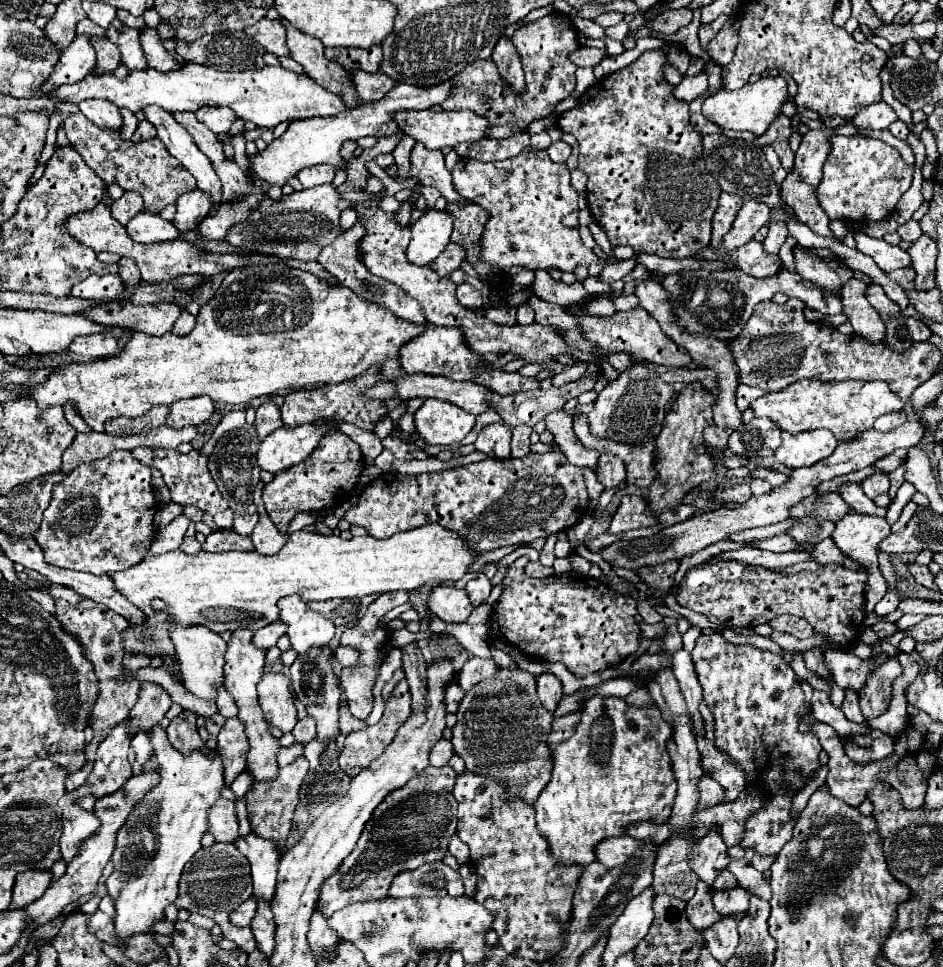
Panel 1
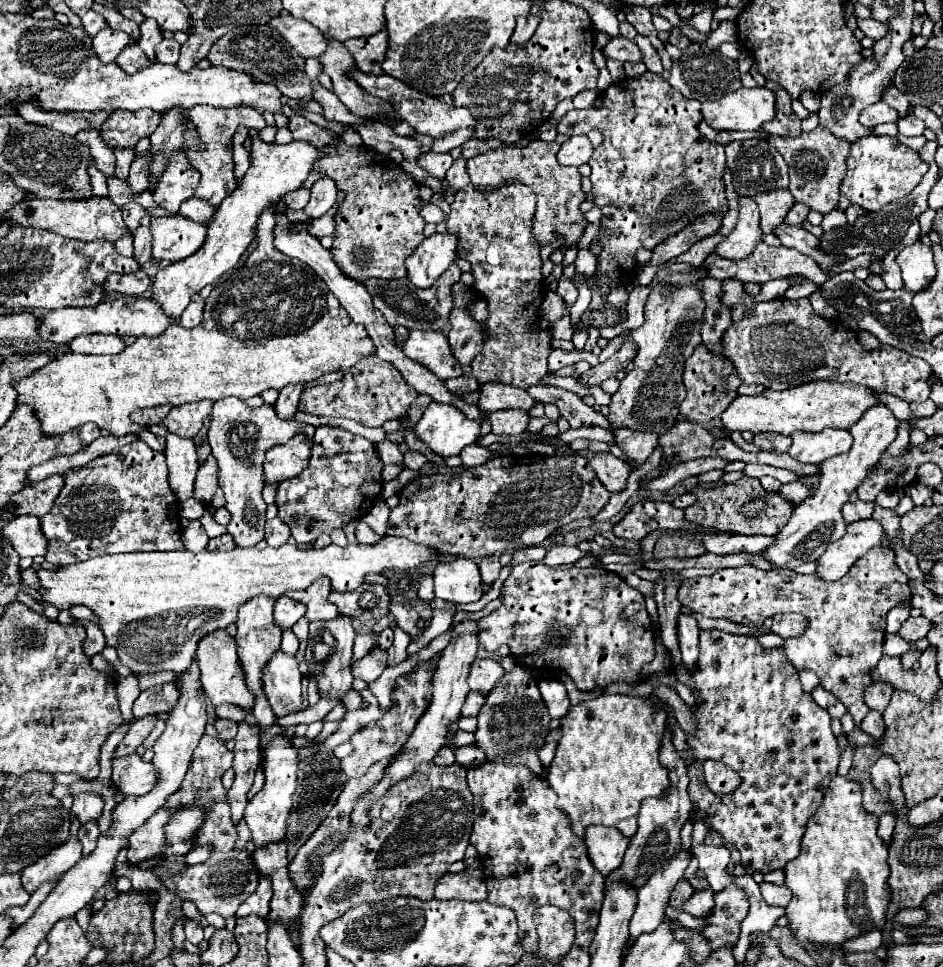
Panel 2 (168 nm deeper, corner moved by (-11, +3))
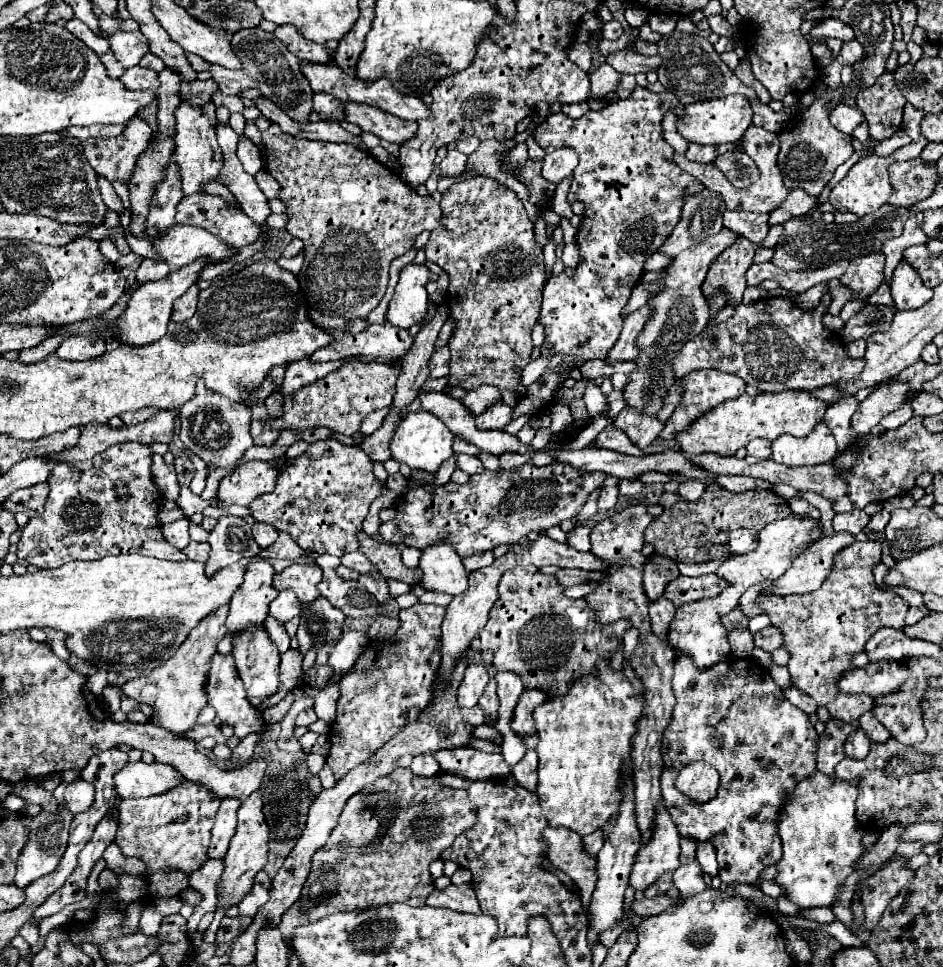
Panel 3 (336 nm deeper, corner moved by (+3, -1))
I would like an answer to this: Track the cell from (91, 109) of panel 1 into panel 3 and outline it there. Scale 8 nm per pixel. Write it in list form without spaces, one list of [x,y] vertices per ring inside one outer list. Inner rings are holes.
[[[134,117],[124,135],[116,139],[86,139],[82,141],[82,149],[88,163],[100,177],[108,179],[110,183],[124,181],[128,185],[136,161],[146,151],[150,139],[152,129],[142,123],[142,119]]]

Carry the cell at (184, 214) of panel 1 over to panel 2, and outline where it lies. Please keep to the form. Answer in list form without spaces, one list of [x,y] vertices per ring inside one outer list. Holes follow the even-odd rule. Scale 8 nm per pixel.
[[[210,105],[192,107],[188,111],[188,115],[190,115],[190,121],[196,125],[198,137],[200,137],[198,145],[186,149],[190,163],[194,163],[194,167],[198,167],[198,171],[202,175],[202,185],[198,187],[196,197],[218,207],[236,187],[236,177],[232,173],[232,169],[234,169],[232,135],[238,125],[244,125],[248,129],[262,127],[262,115],[258,111],[250,111],[250,109],[216,109]]]

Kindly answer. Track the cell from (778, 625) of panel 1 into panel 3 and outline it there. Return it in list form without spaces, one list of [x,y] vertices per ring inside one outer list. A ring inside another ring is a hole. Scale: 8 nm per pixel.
[[[770,625],[770,627],[754,633],[754,645],[772,653],[774,649],[782,647],[782,635],[780,635],[780,631],[776,631],[776,627]]]

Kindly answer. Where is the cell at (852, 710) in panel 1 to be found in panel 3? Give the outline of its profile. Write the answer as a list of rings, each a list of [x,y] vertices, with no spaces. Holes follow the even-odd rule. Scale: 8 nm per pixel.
[[[854,731],[848,739],[846,739],[846,745],[844,745],[844,753],[846,757],[850,759],[866,759],[870,751],[870,743],[868,743],[868,737],[860,731]]]

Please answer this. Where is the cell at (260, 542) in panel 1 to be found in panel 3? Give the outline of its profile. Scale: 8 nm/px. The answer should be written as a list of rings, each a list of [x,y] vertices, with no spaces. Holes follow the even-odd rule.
[[[254,523],[252,525],[252,535],[254,535],[254,541],[266,549],[270,547],[276,539],[278,539],[278,531],[272,527],[272,525],[266,525],[266,523]]]

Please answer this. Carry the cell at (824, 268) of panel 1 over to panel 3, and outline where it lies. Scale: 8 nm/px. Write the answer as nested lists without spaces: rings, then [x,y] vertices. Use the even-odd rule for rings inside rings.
[[[724,211],[724,227],[732,229],[752,243],[760,243],[768,235],[768,213],[752,213],[752,211]]]

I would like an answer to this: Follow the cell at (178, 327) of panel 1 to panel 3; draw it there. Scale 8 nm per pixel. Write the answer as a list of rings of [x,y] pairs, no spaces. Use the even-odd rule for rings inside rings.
[[[194,283],[182,297],[178,297],[174,301],[174,309],[172,309],[172,321],[188,321],[190,315],[196,311],[196,301],[198,301],[198,293],[200,293],[200,287]]]

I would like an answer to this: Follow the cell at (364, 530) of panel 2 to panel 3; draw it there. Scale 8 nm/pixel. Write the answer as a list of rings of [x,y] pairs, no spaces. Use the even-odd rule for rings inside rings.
[[[360,533],[360,551],[372,561],[372,565],[386,577],[386,579],[396,579],[404,581],[408,585],[418,585],[422,581],[422,571],[410,569],[402,563],[400,551],[392,543],[380,543],[366,533]]]

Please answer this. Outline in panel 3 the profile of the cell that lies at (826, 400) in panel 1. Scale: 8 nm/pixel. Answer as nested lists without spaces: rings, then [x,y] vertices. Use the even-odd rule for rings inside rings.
[[[782,391],[782,393],[760,393],[756,397],[742,395],[730,401],[724,401],[710,409],[708,413],[700,415],[692,423],[692,427],[674,435],[680,443],[680,449],[690,455],[700,453],[716,453],[722,457],[736,455],[740,447],[746,447],[752,439],[776,439],[782,433],[790,433],[794,437],[806,437],[816,423],[822,421],[826,413],[826,403],[814,399],[808,391]]]

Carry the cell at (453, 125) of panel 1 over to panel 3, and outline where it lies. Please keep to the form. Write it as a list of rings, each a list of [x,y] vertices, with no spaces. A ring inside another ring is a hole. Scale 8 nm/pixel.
[[[300,59],[300,69],[302,69],[304,77],[310,81],[310,87],[314,89],[314,93],[328,93],[328,95],[332,95],[344,103],[366,103],[366,105],[378,107],[382,111],[388,111],[388,113],[392,113],[400,119],[408,119],[408,121],[420,121],[420,119],[426,119],[430,115],[428,105],[424,105],[422,99],[396,91],[388,79],[362,81],[358,77],[346,75],[336,65],[318,65],[318,63],[310,63],[306,59]]]

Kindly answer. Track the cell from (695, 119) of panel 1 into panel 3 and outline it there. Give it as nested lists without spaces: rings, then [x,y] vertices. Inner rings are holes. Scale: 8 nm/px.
[[[696,143],[688,147],[686,151],[686,157],[690,161],[696,161],[696,163],[714,163],[714,159],[726,151],[732,151],[732,147],[736,145],[724,145],[724,147],[696,147]]]

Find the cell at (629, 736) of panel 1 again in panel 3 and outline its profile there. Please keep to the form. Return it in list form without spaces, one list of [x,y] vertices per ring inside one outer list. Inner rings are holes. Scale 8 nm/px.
[[[600,659],[596,663],[594,673],[582,675],[572,681],[568,693],[564,697],[546,699],[540,707],[534,709],[534,725],[540,737],[536,747],[538,751],[538,799],[542,807],[542,815],[546,817],[550,827],[568,827],[578,835],[594,833],[604,827],[604,823],[618,811],[620,805],[620,789],[618,783],[622,779],[622,765],[630,759],[632,747],[632,731],[636,731],[636,719],[642,715],[644,699],[638,689],[626,679],[624,671],[614,671],[610,661]]]

